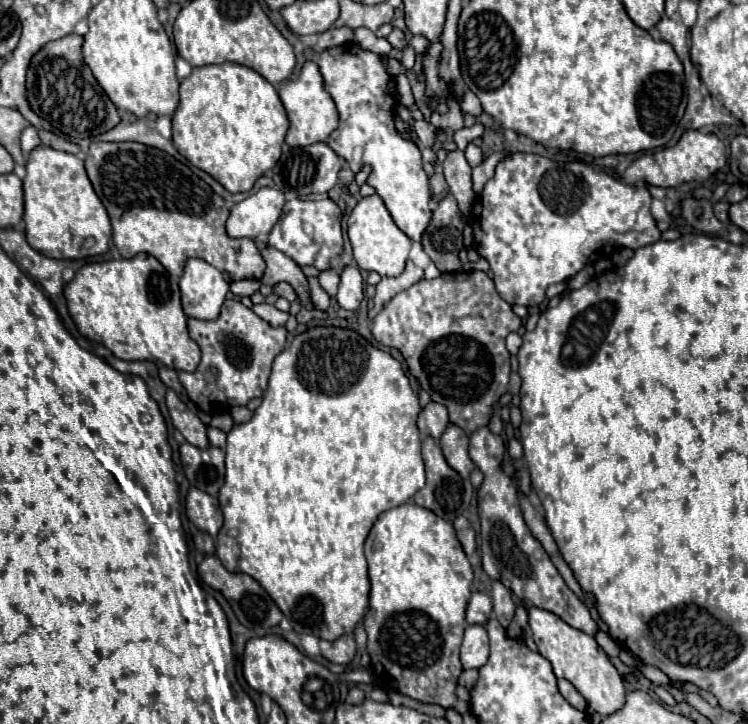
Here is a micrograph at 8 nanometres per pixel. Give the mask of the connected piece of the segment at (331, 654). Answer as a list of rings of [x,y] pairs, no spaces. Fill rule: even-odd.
[[[342,635],[334,641],[320,639],[320,651],[332,663],[350,663],[356,655],[356,641],[352,635]]]

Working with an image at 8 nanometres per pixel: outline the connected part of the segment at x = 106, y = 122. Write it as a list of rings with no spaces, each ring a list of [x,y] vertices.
[[[66,35],[58,41],[48,43],[34,55],[26,79],[30,107],[40,117],[50,121],[54,131],[72,139],[96,137],[120,123],[116,105],[108,99],[82,59],[82,43],[84,39],[80,35]]]

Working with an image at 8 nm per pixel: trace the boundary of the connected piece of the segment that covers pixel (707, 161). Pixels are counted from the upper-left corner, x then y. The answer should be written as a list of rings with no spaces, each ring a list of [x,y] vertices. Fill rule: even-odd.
[[[690,129],[690,131],[684,131],[684,135],[674,147],[662,148],[652,154],[640,156],[626,169],[622,179],[632,185],[645,181],[646,184],[652,186],[680,187],[686,183],[706,181],[712,173],[716,173],[724,165],[726,165],[726,145],[714,133],[700,133],[700,131]],[[640,169],[646,171],[644,181],[642,181]]]

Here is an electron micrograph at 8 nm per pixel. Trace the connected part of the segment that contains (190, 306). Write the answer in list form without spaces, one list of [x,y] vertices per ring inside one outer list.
[[[188,259],[180,277],[182,307],[188,317],[216,319],[228,293],[228,281],[204,259]]]

